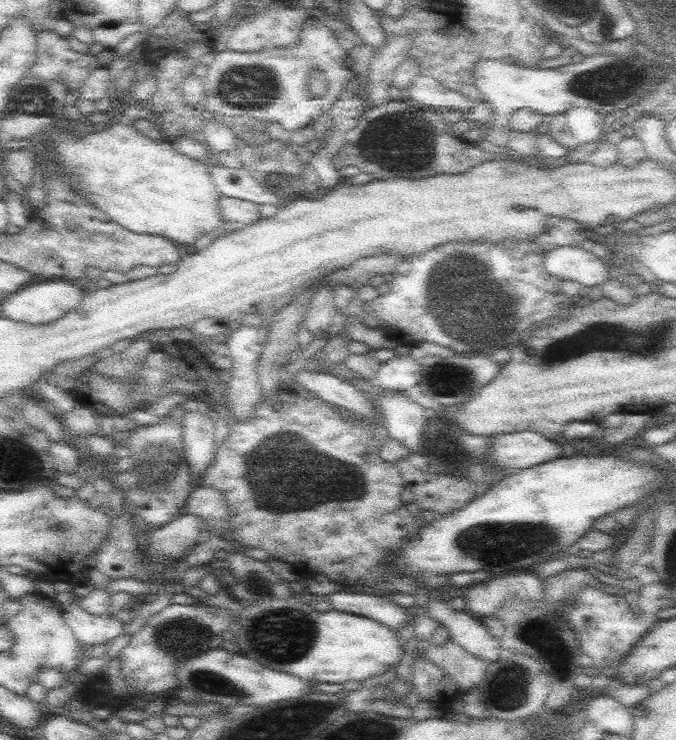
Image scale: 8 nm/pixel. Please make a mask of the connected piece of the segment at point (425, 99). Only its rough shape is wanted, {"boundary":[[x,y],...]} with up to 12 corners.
{"boundary":[[430,76],[413,80],[407,98],[436,111],[465,112],[475,105]]}

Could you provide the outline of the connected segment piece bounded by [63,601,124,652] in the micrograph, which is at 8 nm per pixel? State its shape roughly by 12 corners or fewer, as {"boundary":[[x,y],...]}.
{"boundary":[[74,601],[64,620],[86,646],[108,644],[124,633],[124,622],[96,616]]}

